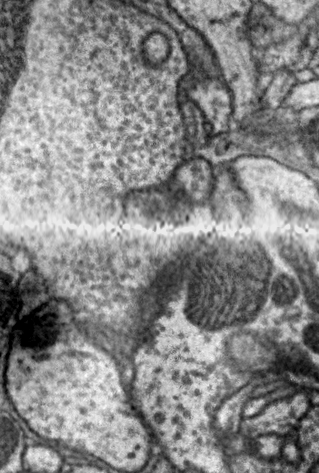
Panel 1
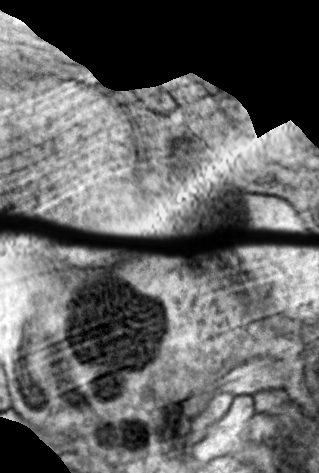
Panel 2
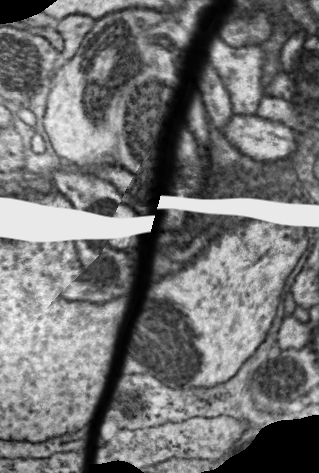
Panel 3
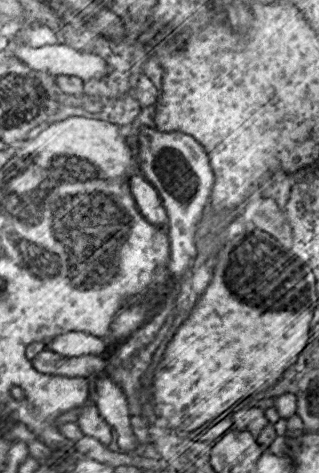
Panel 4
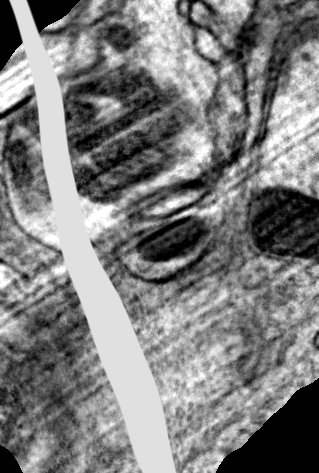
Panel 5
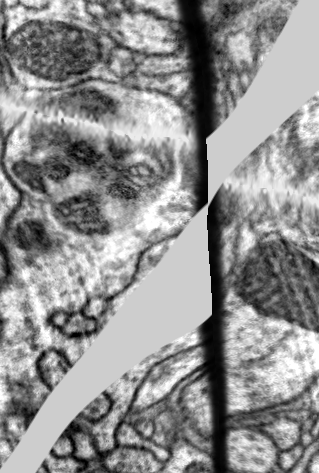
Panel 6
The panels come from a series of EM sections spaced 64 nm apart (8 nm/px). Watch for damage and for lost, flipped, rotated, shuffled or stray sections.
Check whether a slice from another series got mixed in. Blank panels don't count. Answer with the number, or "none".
none

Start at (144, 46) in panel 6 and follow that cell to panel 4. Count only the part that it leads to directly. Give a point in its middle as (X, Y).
(55, 60)

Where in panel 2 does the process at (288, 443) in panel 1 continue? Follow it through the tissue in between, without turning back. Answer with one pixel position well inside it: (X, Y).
(262, 455)

